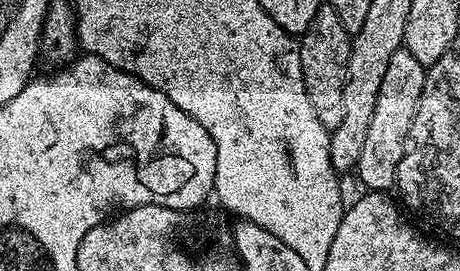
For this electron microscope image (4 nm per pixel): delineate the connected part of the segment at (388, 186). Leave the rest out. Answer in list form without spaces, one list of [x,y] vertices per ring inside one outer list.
[[[401,49],[390,57],[386,77],[382,77],[382,89],[378,89],[378,105],[374,105],[374,117],[366,132],[366,142],[362,145],[362,157],[358,157],[354,171],[360,174],[367,190],[372,193],[388,193],[396,186],[398,165],[404,156],[410,125],[422,97],[426,69],[407,49]]]

